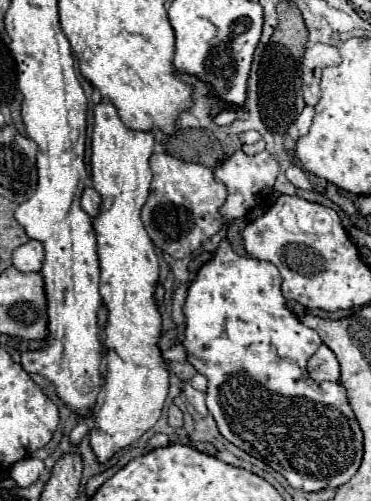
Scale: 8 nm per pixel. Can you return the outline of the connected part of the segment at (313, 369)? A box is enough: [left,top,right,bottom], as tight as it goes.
[307,345,339,381]

